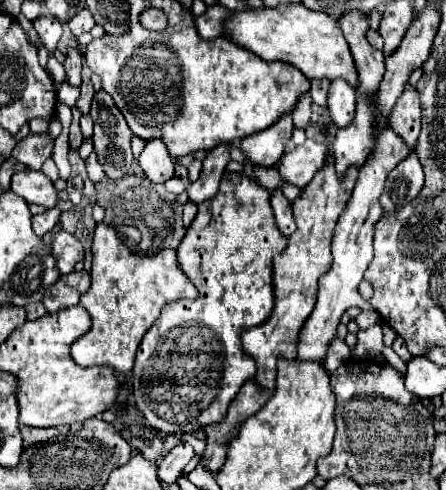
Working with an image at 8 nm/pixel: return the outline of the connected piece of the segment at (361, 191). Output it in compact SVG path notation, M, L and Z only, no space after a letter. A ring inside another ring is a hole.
M386 129L386 133L380 135L378 143L376 143L376 151L368 157L366 165L362 167L354 191L352 191L352 199L348 203L348 207L342 213L342 219L336 225L334 231L334 239L332 239L332 269L320 279L320 289L318 289L318 301L316 307L312 311L312 315L306 319L306 325L300 333L300 341L298 341L298 359L300 361L324 361L326 357L326 349L328 343L336 337L336 327L340 323L340 317L346 313L346 309L350 307L358 307L362 311L374 311L372 305L362 299L362 295L358 293L358 283L364 279L364 271L368 267L368 263L372 261L372 241L374 241L374 225L378 223L378 217L384 215L384 209L380 207L380 195L384 189L384 179L386 175L402 161L406 159L406 155L412 149L392 131Z

